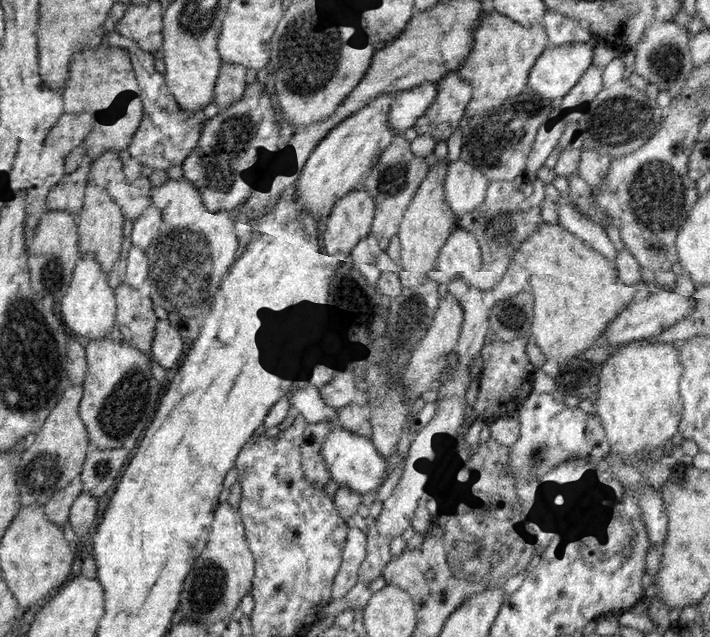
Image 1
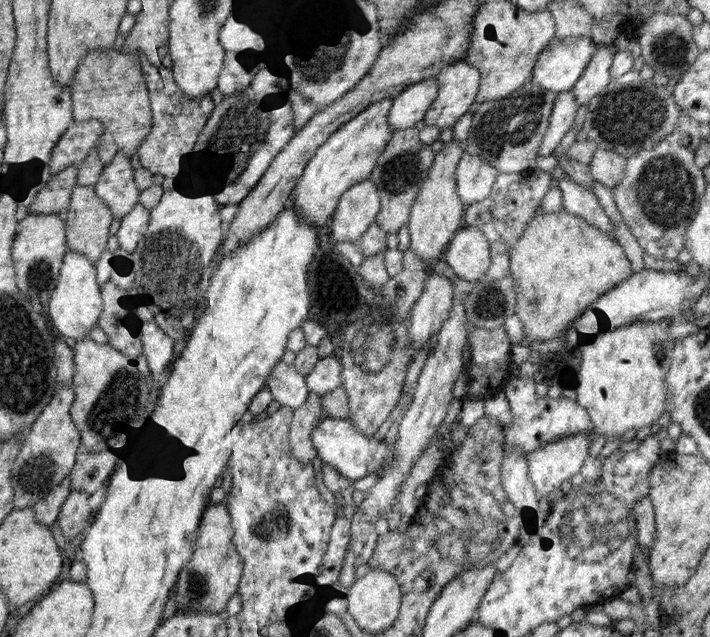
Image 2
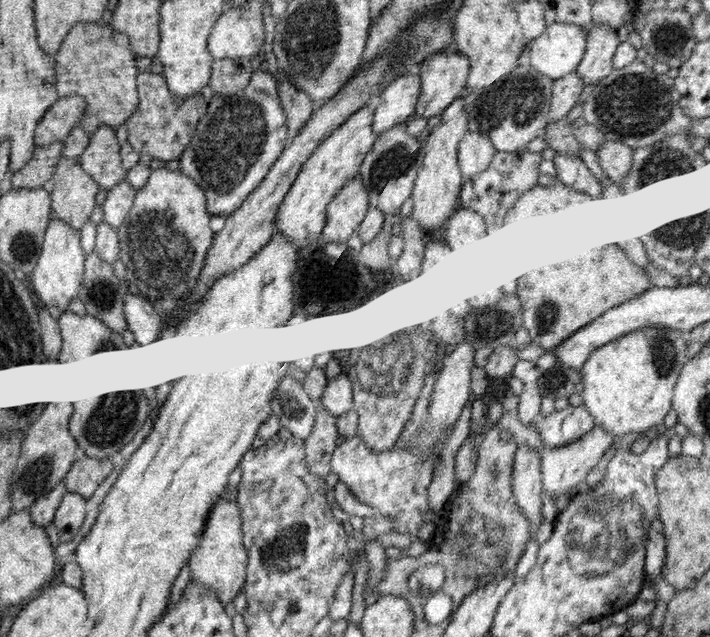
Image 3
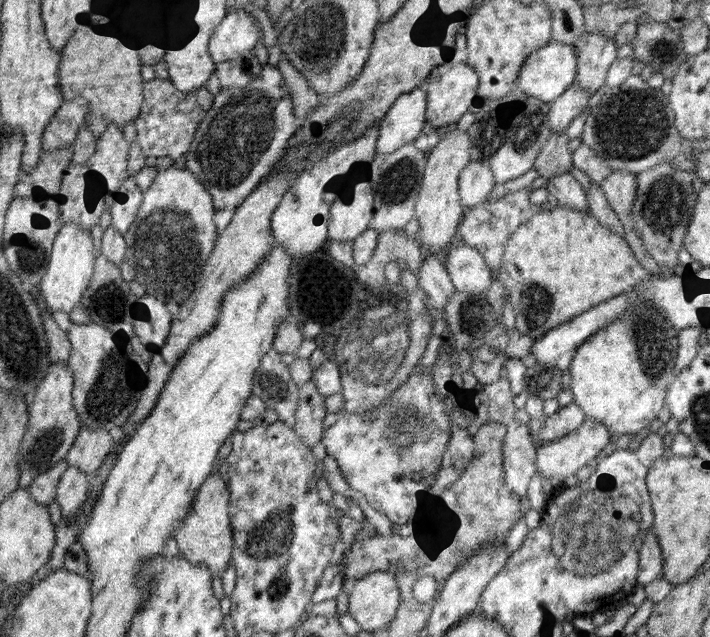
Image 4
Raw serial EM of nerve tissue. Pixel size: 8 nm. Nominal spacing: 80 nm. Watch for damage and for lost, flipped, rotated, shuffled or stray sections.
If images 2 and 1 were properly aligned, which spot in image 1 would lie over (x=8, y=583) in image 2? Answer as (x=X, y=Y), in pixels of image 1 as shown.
(x=18, y=577)

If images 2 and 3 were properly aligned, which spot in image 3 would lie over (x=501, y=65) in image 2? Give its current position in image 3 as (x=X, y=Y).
(x=492, y=59)

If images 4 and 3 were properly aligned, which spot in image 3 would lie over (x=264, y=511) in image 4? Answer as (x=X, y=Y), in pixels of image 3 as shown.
(x=276, y=527)

